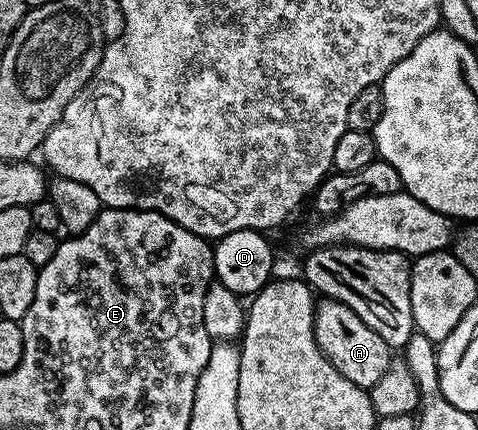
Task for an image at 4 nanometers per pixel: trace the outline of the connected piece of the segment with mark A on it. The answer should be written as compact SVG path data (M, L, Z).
M322 299L317 306L313 329L319 350L329 359L331 366L343 374L343 378L366 390L383 378L383 370L387 370L391 359L390 346L371 330L371 326L367 326L367 322L363 322L363 318L359 318L359 314L355 314L355 310L338 300Z

